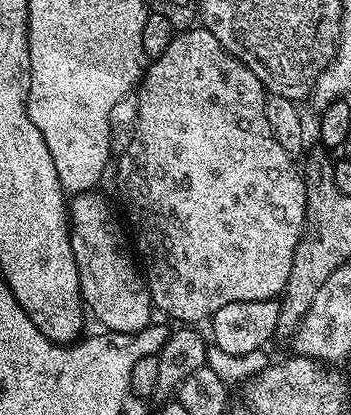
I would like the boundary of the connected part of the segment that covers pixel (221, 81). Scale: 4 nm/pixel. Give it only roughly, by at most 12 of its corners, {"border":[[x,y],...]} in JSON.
{"border":[[203,28],[138,83],[116,186],[159,313],[279,299],[306,184]]}

